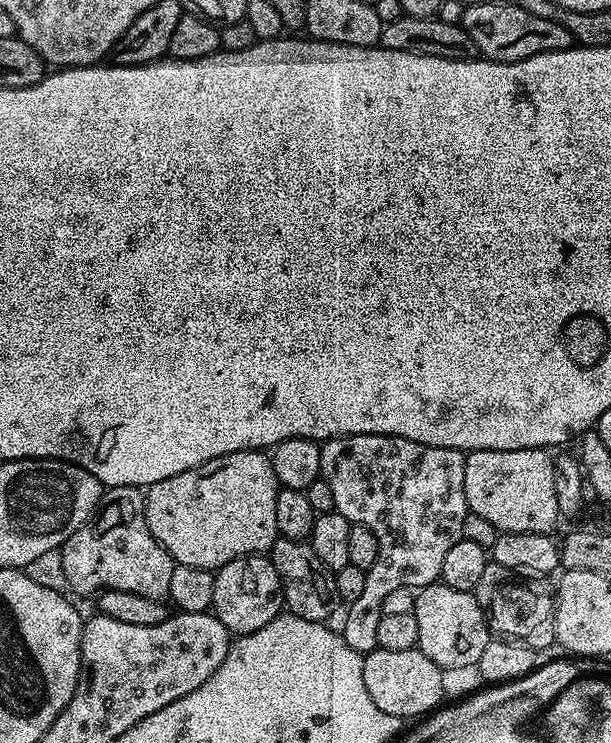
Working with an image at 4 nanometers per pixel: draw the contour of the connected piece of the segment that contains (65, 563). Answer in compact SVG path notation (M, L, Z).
M131 486L109 488L101 495L95 512L89 516L87 522L66 542L60 545L58 551L62 554L62 570L66 570L66 582L69 589L80 596L95 597L109 588L110 590L130 590L130 594L142 594L146 598L155 600L167 597L170 590L170 574L174 561L164 547L150 534L150 526L146 526L144 513L144 492Z

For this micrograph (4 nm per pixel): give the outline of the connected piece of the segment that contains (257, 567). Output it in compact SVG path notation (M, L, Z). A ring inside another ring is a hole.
M267 555L239 556L215 569L211 611L230 634L245 636L254 630L262 630L266 622L281 615L284 607L284 591L280 585L278 570L274 570Z

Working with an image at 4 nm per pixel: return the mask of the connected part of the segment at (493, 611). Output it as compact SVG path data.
M489 563L478 581L475 598L482 606L489 629L497 637L528 644L537 650L556 644L556 598L549 581L538 576L520 576L506 566Z

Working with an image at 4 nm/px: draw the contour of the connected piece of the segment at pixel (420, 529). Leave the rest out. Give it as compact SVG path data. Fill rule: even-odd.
M358 434L357 436L334 436L331 440L323 441L320 449L320 457L322 458L320 474L322 479L330 486L332 493L334 493L335 511L341 512L352 524L370 526L370 530L374 530L374 534L378 538L378 546L380 547L378 558L374 562L374 566L370 566L366 570L366 586L362 586L362 594L358 594L358 598L354 598L347 605L348 613L344 616L344 628L342 627L342 635L346 646L350 646L350 650L354 650L355 652L367 654L376 648L378 622L384 611L386 597L394 590L402 590L403 588L419 590L425 588L427 584L437 583L442 574L442 561L445 560L446 553L449 552L450 546L454 546L454 542L458 542L462 538L462 522L466 522L466 518L469 514L468 503L466 502L465 453L459 452L456 448L435 448L434 446L426 446L425 444L410 442L406 438L398 438L397 436Z

